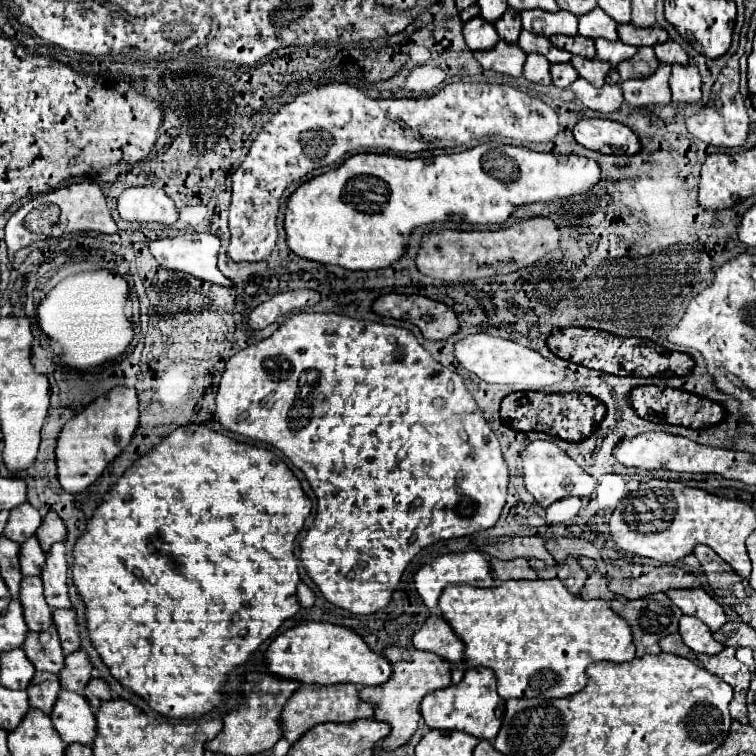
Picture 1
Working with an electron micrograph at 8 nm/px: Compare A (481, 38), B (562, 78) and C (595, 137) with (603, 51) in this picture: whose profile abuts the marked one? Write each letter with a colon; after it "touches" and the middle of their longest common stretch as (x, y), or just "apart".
A: apart
B: apart
C: apart

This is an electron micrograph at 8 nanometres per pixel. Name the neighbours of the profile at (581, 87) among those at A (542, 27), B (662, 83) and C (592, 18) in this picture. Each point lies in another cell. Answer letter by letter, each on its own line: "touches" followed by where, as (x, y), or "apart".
A: apart
B: touches (622, 93)
C: apart

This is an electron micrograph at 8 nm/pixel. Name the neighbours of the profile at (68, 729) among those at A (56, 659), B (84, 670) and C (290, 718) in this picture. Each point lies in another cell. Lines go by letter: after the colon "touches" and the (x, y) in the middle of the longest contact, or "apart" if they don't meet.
A: apart
B: touches (72, 691)
C: apart

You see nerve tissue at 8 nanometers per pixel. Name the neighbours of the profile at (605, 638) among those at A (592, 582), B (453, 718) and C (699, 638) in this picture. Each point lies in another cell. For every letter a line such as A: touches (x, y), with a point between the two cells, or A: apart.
A: touches (593, 599)
B: touches (493, 674)
C: apart

